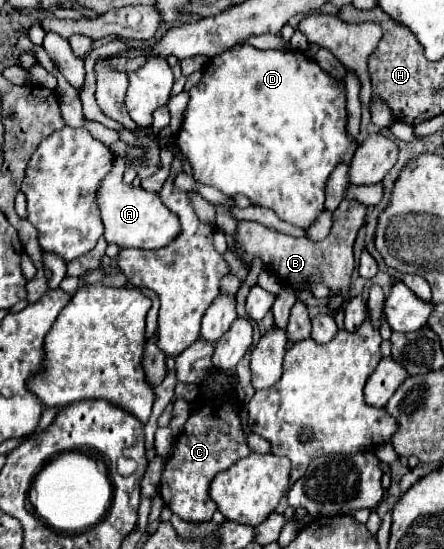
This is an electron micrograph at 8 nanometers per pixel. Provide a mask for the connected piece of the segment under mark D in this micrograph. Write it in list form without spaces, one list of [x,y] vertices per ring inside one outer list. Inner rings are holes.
[[[233,46],[227,52],[215,56],[209,60],[201,82],[189,90],[191,100],[187,104],[185,116],[183,116],[183,126],[179,130],[177,136],[177,144],[179,150],[183,154],[183,158],[191,164],[193,168],[193,178],[197,182],[203,182],[207,186],[217,188],[219,192],[223,192],[229,198],[235,198],[239,194],[247,196],[251,200],[253,206],[263,206],[263,208],[271,208],[281,220],[307,230],[317,216],[325,210],[325,184],[331,176],[331,172],[339,166],[339,164],[351,164],[353,154],[357,150],[357,142],[349,136],[347,132],[347,98],[345,98],[345,84],[337,82],[329,72],[325,72],[317,60],[307,58],[305,52],[297,52],[297,50],[257,50],[253,46]]]

